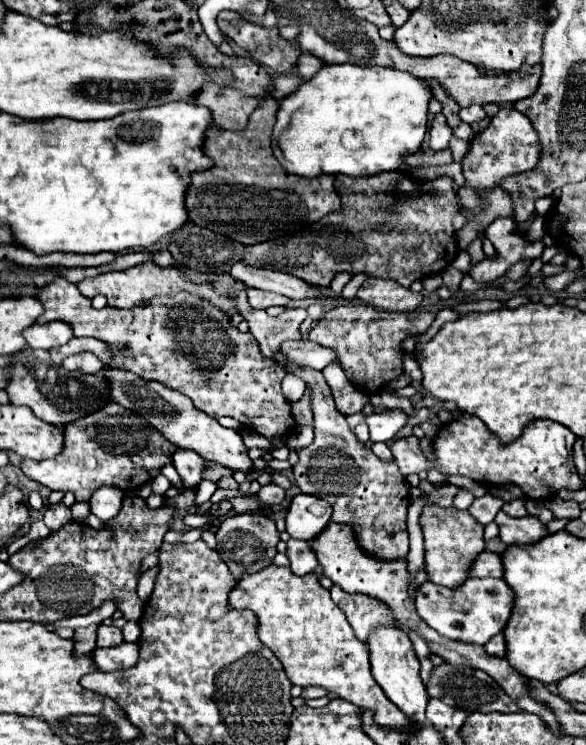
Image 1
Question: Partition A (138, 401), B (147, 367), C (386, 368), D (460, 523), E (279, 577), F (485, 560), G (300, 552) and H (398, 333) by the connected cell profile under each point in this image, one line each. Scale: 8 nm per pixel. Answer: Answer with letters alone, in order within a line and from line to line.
A
B
C H
D
E
F
G

